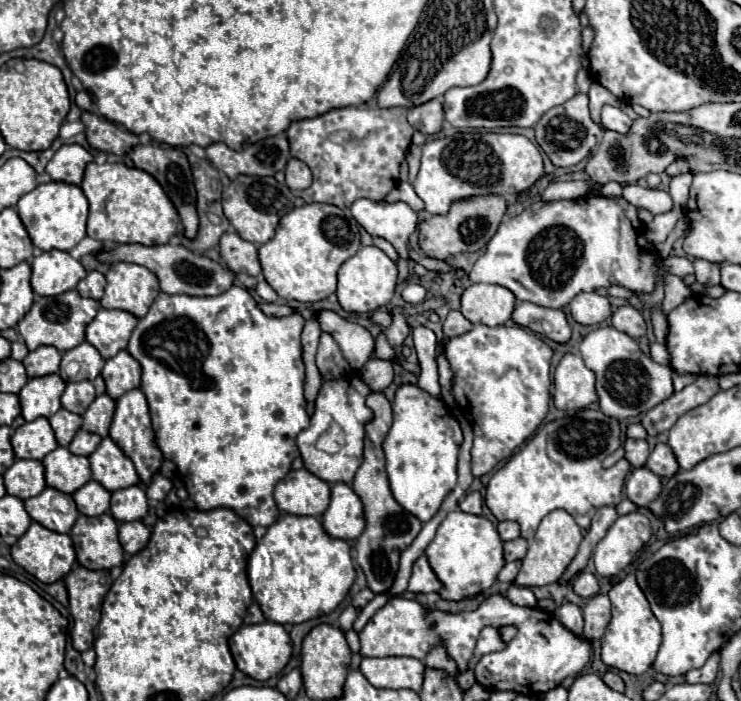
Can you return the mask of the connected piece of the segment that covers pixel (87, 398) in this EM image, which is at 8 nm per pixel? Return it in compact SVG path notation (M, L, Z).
M79 381L79 383L67 383L67 389L61 395L61 403L67 411L83 415L91 401L95 399L95 389L91 381Z

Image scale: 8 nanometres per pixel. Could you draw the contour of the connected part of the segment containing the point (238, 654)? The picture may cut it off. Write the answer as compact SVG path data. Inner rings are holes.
M259 623L259 625L245 625L241 627L229 641L229 649L231 655L235 659L235 665L239 671L243 671L245 675L257 679L257 681L267 681L277 677L283 667L287 665L287 661L291 659L291 639L289 633L283 629L283 625L279 623Z

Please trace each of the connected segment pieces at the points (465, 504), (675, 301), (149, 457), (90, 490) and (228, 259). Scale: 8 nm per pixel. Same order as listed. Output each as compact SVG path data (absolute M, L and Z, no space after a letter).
M469 493L461 503L459 509L471 515L481 515L481 495L479 493Z
M669 275L665 279L665 297L663 297L663 303L661 303L659 309L665 315L669 315L675 307L679 307L691 295L693 295L693 291L687 285L675 285L675 275Z
M133 389L127 391L121 399L117 399L117 409L115 409L115 417L109 429L109 437L123 449L123 453L135 463L139 481L143 487L147 487L153 479L153 475L157 475L161 471L161 463L163 463L163 453L157 447L155 441L155 431L151 425L151 417L149 417L149 405L147 399L143 395L141 389Z
M89 481L87 485L83 485L81 489L77 489L73 493L73 499L75 499L77 511L81 515L99 517L99 515L107 513L111 493L107 489L103 489L103 485L99 485L97 481Z
M225 233L219 241L221 257L225 257L225 265L233 273L247 273L251 277L261 275L261 265L257 259L257 247L237 233Z

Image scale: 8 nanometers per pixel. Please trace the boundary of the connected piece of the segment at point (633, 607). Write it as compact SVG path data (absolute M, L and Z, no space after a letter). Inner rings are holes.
M629 573L625 579L617 581L611 591L609 599L613 605L613 619L607 625L607 631L603 635L603 649L601 649L601 659L605 665L615 667L619 671L625 671L629 675L641 675L645 673L657 655L657 649L661 645L661 625L651 613L649 601L639 589L635 575Z

